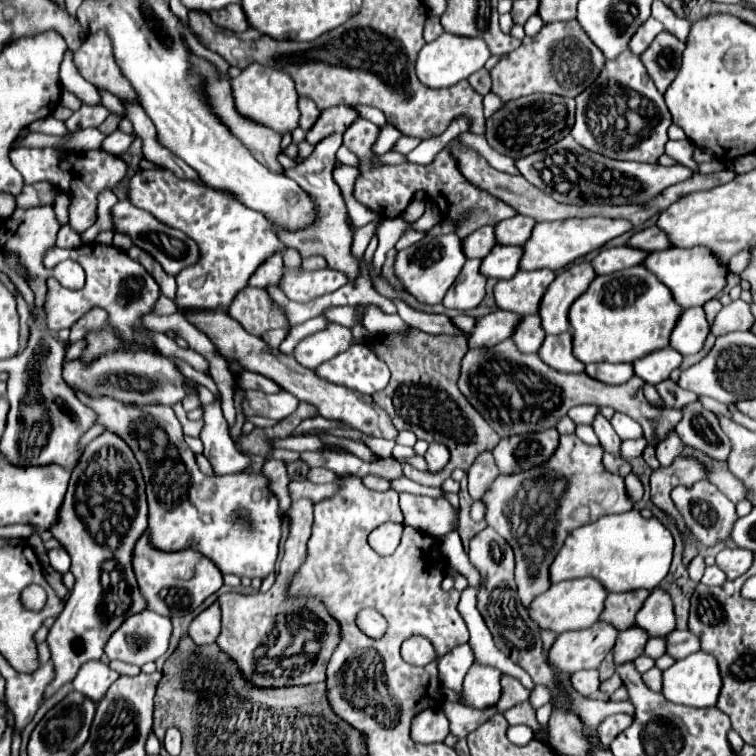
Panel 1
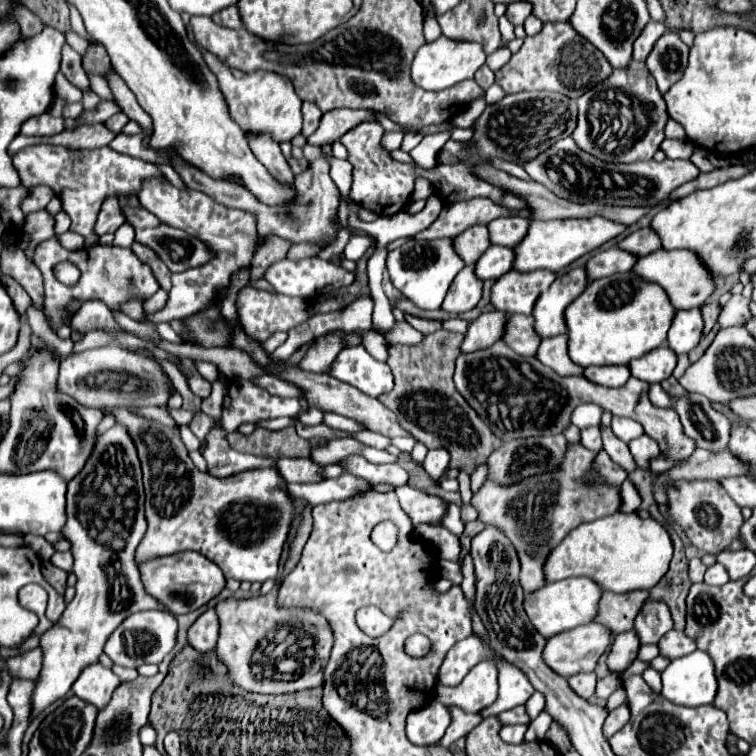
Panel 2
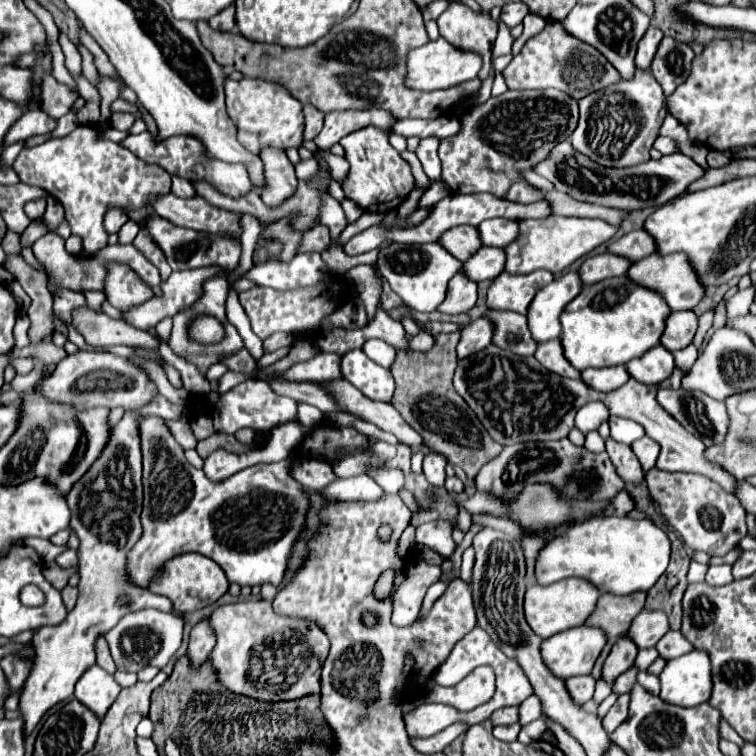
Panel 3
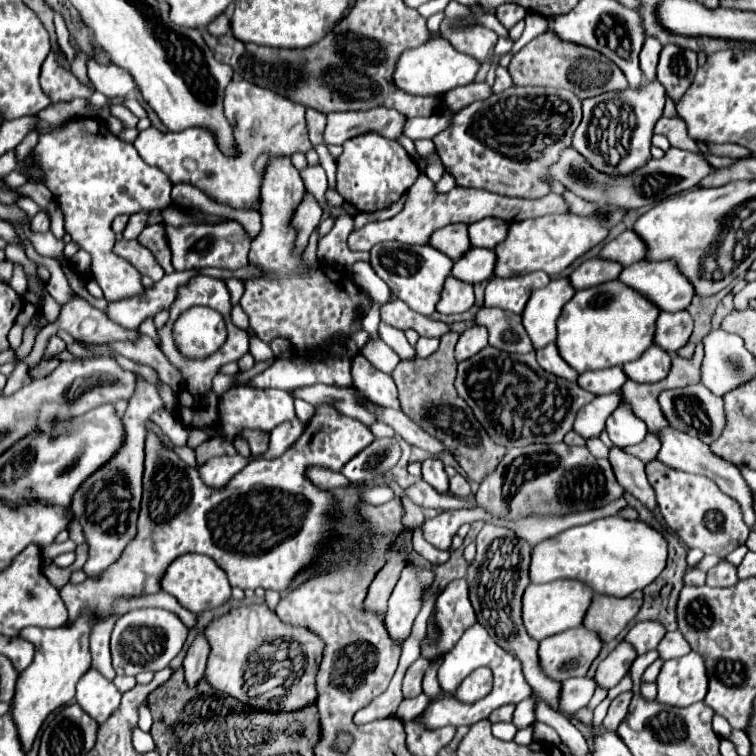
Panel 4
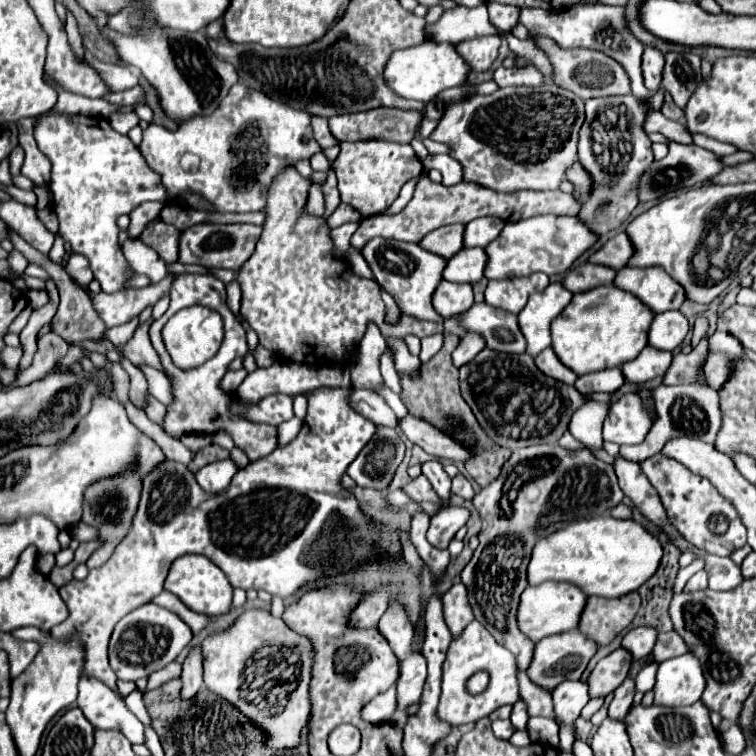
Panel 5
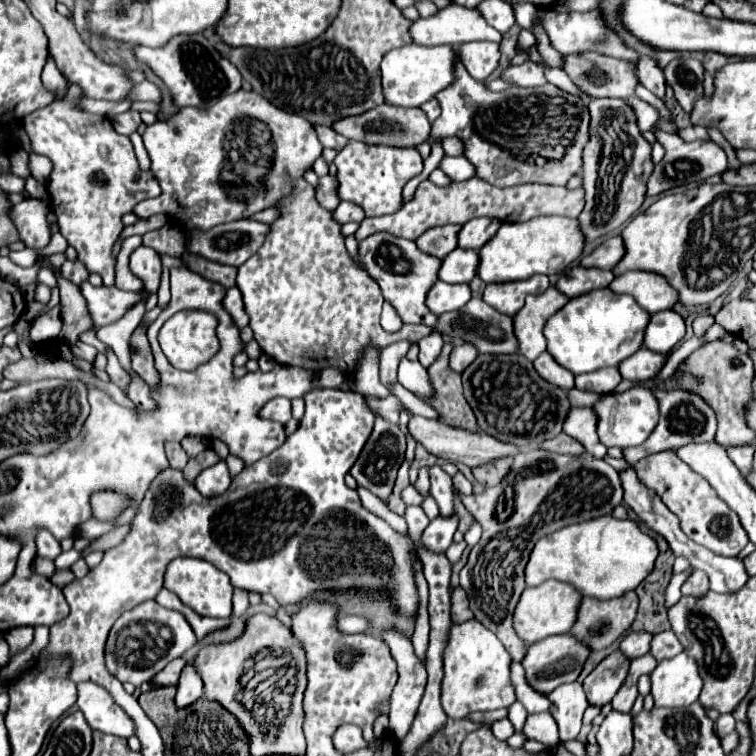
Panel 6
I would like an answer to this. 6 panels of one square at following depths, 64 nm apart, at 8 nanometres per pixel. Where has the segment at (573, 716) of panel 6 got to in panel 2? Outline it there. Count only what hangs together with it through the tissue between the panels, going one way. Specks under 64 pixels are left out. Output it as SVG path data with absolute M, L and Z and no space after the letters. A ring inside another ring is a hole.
M590 672L590 674L574 674L568 678L568 684L570 688L574 688L574 692L588 700L592 694L594 694L594 686L596 686L596 674Z

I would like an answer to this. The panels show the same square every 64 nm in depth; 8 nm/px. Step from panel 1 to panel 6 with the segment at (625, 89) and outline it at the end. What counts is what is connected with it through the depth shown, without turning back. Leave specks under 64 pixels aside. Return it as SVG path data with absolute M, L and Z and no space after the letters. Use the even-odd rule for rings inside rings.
M642 58L638 66L638 78L644 88L648 88L652 94L664 98L666 96L666 78L664 72L658 68L656 60ZM598 98L588 104L592 116L590 144L584 152L584 190L586 206L578 216L578 224L586 240L596 240L634 216L646 198L646 182L654 168L650 158L650 144L642 138L634 112L624 100Z

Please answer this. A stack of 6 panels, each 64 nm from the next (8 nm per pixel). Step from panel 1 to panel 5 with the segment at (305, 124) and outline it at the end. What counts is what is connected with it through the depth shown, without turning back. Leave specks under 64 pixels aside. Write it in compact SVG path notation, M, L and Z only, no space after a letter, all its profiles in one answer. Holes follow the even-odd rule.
M312 116L312 128L314 128L314 138L318 140L318 144L320 144L322 148L330 148L330 146L340 144L340 142L332 136L332 132L330 132L330 128L328 128L328 120L322 120L320 116Z

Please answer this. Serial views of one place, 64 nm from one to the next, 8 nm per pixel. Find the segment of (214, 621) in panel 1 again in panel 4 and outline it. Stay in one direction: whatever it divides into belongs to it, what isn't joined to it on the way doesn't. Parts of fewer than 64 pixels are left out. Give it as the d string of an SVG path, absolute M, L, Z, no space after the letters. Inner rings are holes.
M198 636L190 644L190 648L186 652L186 658L184 658L184 674L186 674L186 684L190 688L194 688L202 680L208 652L210 652L210 646L206 644L204 636Z

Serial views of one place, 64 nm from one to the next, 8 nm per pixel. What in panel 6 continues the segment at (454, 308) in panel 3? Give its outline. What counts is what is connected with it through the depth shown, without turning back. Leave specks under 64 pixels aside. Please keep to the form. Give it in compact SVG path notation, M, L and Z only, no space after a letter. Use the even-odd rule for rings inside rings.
M438 280L426 296L426 306L430 308L430 312L440 316L442 312L462 308L468 300L470 300L468 284L446 284Z

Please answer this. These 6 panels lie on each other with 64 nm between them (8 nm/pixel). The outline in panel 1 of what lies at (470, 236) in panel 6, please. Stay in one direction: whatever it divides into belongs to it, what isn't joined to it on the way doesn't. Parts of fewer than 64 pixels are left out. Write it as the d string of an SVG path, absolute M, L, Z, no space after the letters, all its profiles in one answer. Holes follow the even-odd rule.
M516 214L514 218L506 218L494 224L494 234L498 242L508 242L510 246L522 246L530 238L534 224L536 222L532 218Z

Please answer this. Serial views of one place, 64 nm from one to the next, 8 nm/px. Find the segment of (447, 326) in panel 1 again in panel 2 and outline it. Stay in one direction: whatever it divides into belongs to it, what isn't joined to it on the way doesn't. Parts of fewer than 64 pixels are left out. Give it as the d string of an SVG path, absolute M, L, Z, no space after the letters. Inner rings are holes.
M406 316L406 320L408 320L410 326L414 326L416 330L420 330L422 334L432 334L434 328L438 328L438 324L440 324L436 320L420 320L420 318L414 318L414 316Z

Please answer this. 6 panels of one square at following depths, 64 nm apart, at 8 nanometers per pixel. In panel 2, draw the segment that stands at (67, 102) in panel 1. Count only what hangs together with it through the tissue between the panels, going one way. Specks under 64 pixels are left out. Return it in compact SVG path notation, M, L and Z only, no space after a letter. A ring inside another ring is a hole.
M60 70L55 78L55 92L68 104L82 100L82 92L68 81Z

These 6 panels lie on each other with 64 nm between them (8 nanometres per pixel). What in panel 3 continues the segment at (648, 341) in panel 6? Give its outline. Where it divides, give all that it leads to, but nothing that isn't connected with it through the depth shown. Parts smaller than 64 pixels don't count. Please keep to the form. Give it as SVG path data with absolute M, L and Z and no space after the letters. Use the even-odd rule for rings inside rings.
M690 310L672 312L666 318L666 328L662 332L660 342L670 352L682 350L682 348L686 348L692 342L696 328L698 328L698 318L696 318L694 312L690 312Z

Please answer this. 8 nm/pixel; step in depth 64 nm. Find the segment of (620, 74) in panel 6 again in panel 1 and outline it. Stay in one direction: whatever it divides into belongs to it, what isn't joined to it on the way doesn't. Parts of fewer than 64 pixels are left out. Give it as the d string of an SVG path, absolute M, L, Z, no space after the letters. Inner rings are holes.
M576 20L544 24L544 28L534 38L524 38L520 48L502 58L492 70L492 92L496 92L502 102L514 100L524 94L548 92L566 98L576 98L584 88L588 88L606 64L604 54L592 44L592 40L582 32Z

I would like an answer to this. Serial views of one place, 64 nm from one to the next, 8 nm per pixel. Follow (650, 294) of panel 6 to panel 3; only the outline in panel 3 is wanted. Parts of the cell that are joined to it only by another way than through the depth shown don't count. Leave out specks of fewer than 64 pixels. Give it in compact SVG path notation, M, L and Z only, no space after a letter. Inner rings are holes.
M682 252L670 254L670 256L650 254L648 258L634 262L630 266L630 270L626 272L626 276L630 280L634 280L634 284L638 284L638 286L644 286L648 290L658 292L670 310L692 310L704 294L702 284L698 284L698 276L694 276L694 270L690 268L686 256L682 256Z

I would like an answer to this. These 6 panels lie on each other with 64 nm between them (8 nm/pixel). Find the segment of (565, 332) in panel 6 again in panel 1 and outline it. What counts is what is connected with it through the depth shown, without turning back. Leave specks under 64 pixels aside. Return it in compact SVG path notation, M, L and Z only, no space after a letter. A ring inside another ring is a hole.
M642 266L626 268L608 276L596 276L568 312L572 352L582 364L634 362L668 346L670 332L680 312L682 308L674 302L670 290Z

